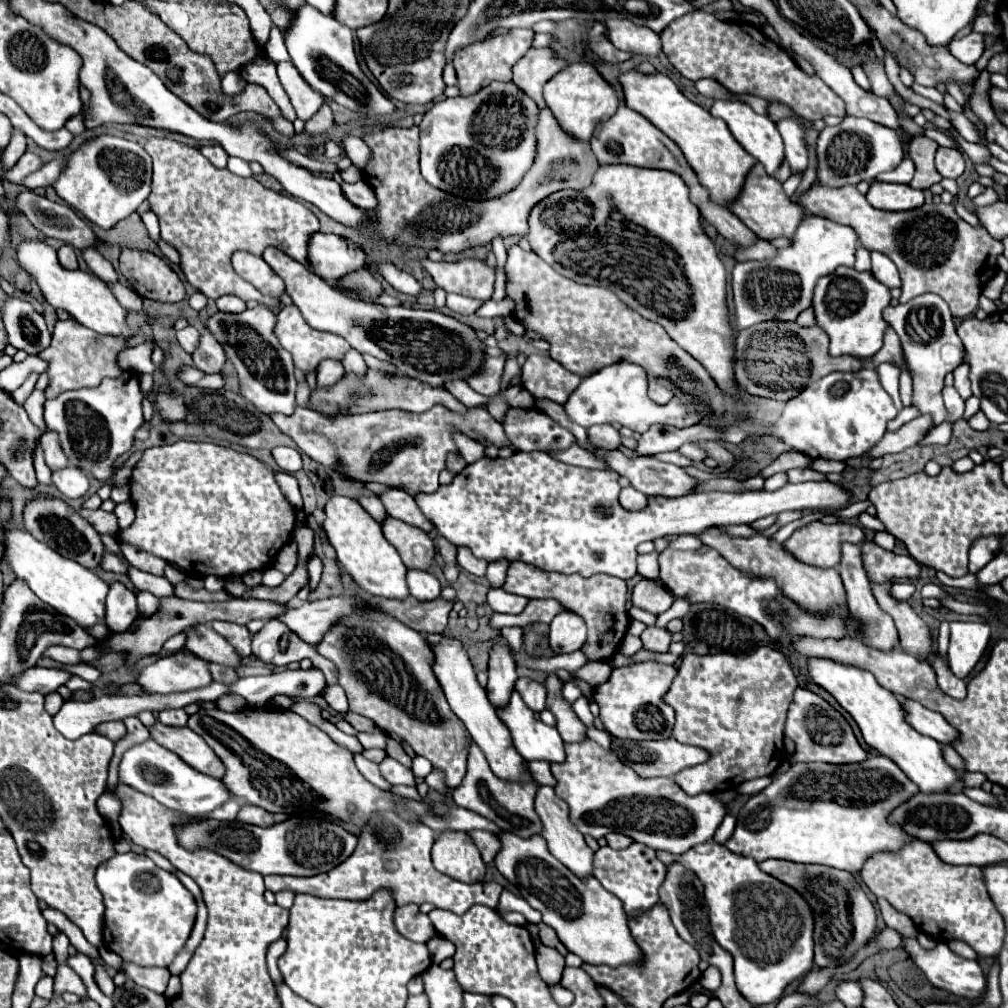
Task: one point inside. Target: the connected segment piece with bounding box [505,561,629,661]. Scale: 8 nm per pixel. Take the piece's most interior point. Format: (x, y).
(601, 600)

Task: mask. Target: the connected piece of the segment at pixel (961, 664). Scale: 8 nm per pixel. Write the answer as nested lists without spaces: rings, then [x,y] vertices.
[[[951,623],[951,643],[947,653],[951,671],[961,679],[969,677],[987,651],[989,639],[991,629],[987,623]]]

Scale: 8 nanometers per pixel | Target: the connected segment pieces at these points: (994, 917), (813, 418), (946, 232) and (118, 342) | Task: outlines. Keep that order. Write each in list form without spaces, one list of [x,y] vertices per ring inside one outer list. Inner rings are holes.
[[[907,841],[905,849],[899,849],[897,853],[873,853],[873,857],[869,857],[869,861],[865,861],[861,869],[861,879],[875,897],[885,897],[897,911],[909,915],[923,933],[935,937],[937,941],[945,943],[951,939],[963,939],[977,951],[979,957],[997,957],[997,953],[1001,951],[1005,925],[1003,917],[997,913],[987,893],[981,867],[961,867],[943,863],[929,843]]]
[[[861,369],[855,373],[829,373],[817,383],[803,389],[797,397],[793,397],[787,405],[783,415],[777,419],[777,423],[771,427],[771,435],[795,451],[849,451],[849,457],[855,455],[855,451],[869,451],[875,443],[881,441],[885,433],[885,425],[889,419],[897,415],[897,409],[887,395],[887,391],[881,387],[877,371],[875,369]]]
[[[815,183],[803,197],[801,197],[801,205],[805,207],[805,215],[819,215],[831,221],[837,221],[841,225],[849,225],[857,231],[861,245],[867,251],[879,251],[883,255],[887,255],[899,269],[901,273],[901,299],[899,303],[911,301],[917,295],[923,293],[937,293],[939,297],[945,299],[945,303],[949,305],[953,317],[969,317],[977,311],[977,301],[979,295],[983,291],[983,285],[997,273],[997,257],[1003,253],[1003,245],[1001,241],[989,237],[987,229],[983,225],[969,225],[965,223],[953,209],[953,205],[945,205],[945,203],[925,203],[919,209],[911,209],[911,211],[881,211],[869,205],[869,201],[865,199],[865,195],[861,195],[857,191],[857,187],[853,185],[845,185],[841,189],[831,189],[831,187],[823,187],[819,183]]]
[[[75,319],[69,321],[57,321],[51,345],[39,355],[45,361],[49,361],[49,387],[45,389],[47,399],[57,397],[63,391],[69,389],[81,389],[81,387],[95,387],[105,377],[119,377],[123,369],[117,365],[117,355],[121,349],[125,349],[127,339],[123,337],[107,337],[93,333],[91,329],[85,329]]]

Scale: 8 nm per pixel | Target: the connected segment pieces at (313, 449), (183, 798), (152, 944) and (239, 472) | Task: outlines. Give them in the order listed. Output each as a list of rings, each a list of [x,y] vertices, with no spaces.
[[[435,405],[433,409],[425,411],[425,413],[407,413],[407,411],[379,411],[379,413],[367,413],[367,415],[353,415],[353,417],[325,417],[317,411],[305,409],[305,407],[297,407],[295,413],[291,417],[287,415],[271,415],[273,423],[285,433],[289,435],[297,447],[301,451],[305,451],[311,459],[315,459],[317,463],[329,467],[329,469],[337,469],[337,463],[341,465],[341,471],[345,475],[349,475],[353,481],[359,483],[383,483],[387,487],[403,487],[411,497],[415,497],[417,493],[433,493],[439,487],[439,473],[445,469],[447,463],[447,455],[449,453],[459,453],[455,441],[453,441],[453,431],[461,431],[465,433],[469,439],[481,443],[481,445],[495,445],[497,449],[501,447],[511,447],[513,451],[517,451],[517,447],[511,445],[511,441],[505,437],[503,427],[489,415],[489,411],[485,407],[473,407],[467,409],[465,415],[451,411],[443,405]]]
[[[147,739],[145,743],[135,745],[127,753],[123,753],[119,763],[119,781],[157,799],[165,807],[187,813],[191,817],[207,815],[213,809],[221,807],[231,797],[231,793],[219,779],[213,779],[191,769],[183,759],[179,759],[169,749],[157,745],[153,739]]]
[[[131,851],[125,855],[115,855],[109,861],[103,861],[97,867],[95,879],[105,901],[105,931],[103,931],[105,947],[117,953],[127,963],[135,963],[141,967],[169,967],[173,957],[185,947],[189,933],[193,929],[197,913],[193,895],[181,885],[181,881],[173,873],[159,869],[149,857]]]
[[[181,439],[171,445],[147,449],[133,469],[129,491],[137,519],[129,529],[117,533],[119,543],[131,543],[137,549],[153,553],[169,565],[177,565],[187,577],[197,579],[203,579],[209,573],[223,579],[269,569],[275,563],[279,549],[291,539],[293,517],[297,515],[281,493],[275,473],[265,463],[249,453],[203,441]]]

